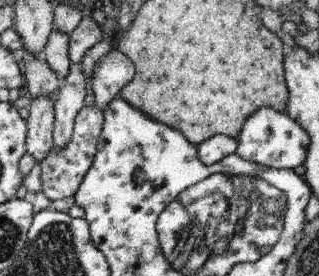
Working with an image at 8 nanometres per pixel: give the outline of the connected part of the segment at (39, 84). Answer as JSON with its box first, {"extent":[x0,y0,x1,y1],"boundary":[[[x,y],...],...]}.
{"extent":[19,47,59,98],"boundary":[[[25,47],[19,48],[21,52],[21,60],[23,61],[23,83],[27,87],[32,98],[38,96],[53,96],[58,89],[59,82],[55,77],[55,73],[44,62],[41,55],[31,56]]]}

